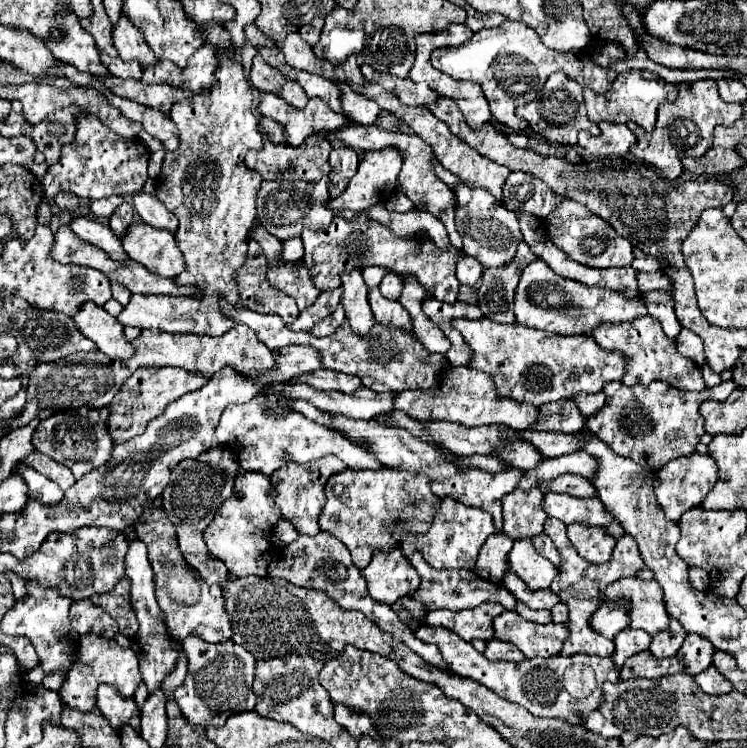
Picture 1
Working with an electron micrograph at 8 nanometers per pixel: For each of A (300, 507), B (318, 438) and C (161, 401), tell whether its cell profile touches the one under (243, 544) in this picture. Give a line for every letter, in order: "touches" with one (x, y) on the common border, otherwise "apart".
A: touches (277, 506)
B: touches (258, 471)
C: apart

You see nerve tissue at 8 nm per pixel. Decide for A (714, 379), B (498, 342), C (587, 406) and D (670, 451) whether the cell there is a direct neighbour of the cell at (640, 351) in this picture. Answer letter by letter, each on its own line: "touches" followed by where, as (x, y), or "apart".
A: touches (702, 377)
B: touches (612, 349)
C: apart
D: touches (656, 380)

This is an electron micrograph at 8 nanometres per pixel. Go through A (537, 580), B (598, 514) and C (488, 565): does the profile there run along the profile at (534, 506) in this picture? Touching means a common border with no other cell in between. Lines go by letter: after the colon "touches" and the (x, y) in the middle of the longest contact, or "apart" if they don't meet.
A: touches (522, 538)
B: touches (542, 507)
C: touches (508, 536)

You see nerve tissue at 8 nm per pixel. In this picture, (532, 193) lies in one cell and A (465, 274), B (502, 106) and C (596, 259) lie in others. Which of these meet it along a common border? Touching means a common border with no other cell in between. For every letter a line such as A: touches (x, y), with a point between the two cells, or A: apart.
A: apart
B: apart
C: touches (553, 210)

